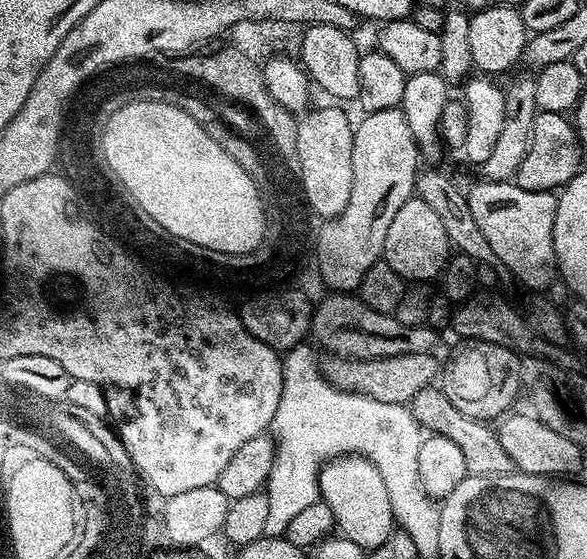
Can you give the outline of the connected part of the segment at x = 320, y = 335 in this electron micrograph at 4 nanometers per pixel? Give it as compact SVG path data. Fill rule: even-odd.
M331 292L315 306L311 314L311 336L329 354L342 359L383 359L404 356L405 353L432 353L438 343L433 326L421 323L404 325L393 314L372 309L368 304L349 292Z

